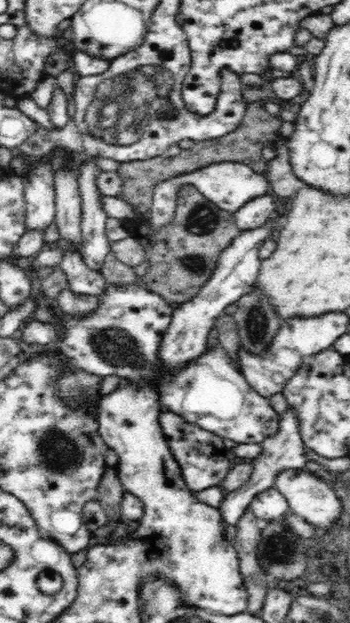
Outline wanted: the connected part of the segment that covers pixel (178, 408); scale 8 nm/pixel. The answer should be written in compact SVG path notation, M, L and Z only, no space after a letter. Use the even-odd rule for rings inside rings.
M106 285L106 289L98 295L100 298L100 305L98 305L98 309L96 311L92 311L90 315L71 315L64 314L61 319L61 323L63 323L64 327L64 338L58 341L59 350L64 354L70 363L74 365L77 369L84 370L89 374L94 374L96 376L100 376L101 379L106 377L107 375L118 375L120 377L124 377L128 379L130 382L148 382L154 391L158 392L158 401L162 404L165 410L174 412L178 414L180 417L184 418L188 423L196 424L201 429L205 431L210 431L218 435L220 438L229 439L236 444L262 444L268 437L273 437L276 432L279 431L279 419L280 416L276 414L276 411L270 406L270 400L268 397L264 397L260 395L248 382L247 379L242 375L242 372L239 368L234 364L234 361L231 357L224 351L224 348L219 343L215 348L206 347L206 351L194 361L194 363L188 363L188 365L184 365L182 369L176 369L176 371L171 371L171 369L165 369L165 367L161 367L161 361L159 361L158 357L158 348L161 344L163 331L166 331L168 324L171 322L171 317L173 311L175 310L174 305L168 300L164 299L161 295L158 295L154 291L150 291L146 288L145 285Z

